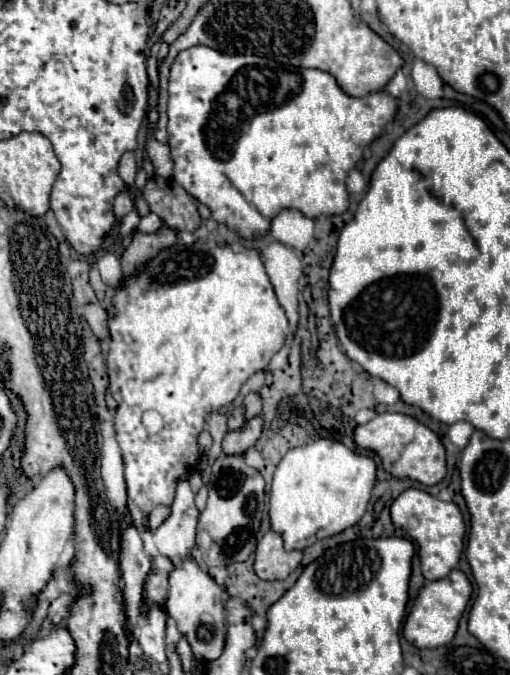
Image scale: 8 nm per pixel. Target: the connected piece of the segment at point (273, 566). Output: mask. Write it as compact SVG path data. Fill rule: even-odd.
M268 531L256 549L254 571L260 579L286 579L302 561L302 551L286 551L282 545L282 537L276 531Z

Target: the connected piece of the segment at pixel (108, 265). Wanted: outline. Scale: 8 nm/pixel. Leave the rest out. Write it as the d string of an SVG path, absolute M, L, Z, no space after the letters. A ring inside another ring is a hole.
M103 253L97 258L97 264L102 281L116 287L123 274L120 258L111 253Z

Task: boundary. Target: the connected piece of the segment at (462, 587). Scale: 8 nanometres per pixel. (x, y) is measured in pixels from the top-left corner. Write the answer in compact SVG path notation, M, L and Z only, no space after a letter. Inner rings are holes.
M454 569L444 579L426 583L412 605L410 615L406 617L406 623L404 623L406 641L418 649L436 649L436 647L450 643L458 631L458 623L462 619L462 613L470 597L472 597L472 585L468 577L458 569Z

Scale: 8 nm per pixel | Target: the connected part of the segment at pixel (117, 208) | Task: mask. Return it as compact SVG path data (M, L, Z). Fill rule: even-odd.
M128 191L120 193L116 199L114 199L114 215L116 217L124 217L132 211L132 197Z

